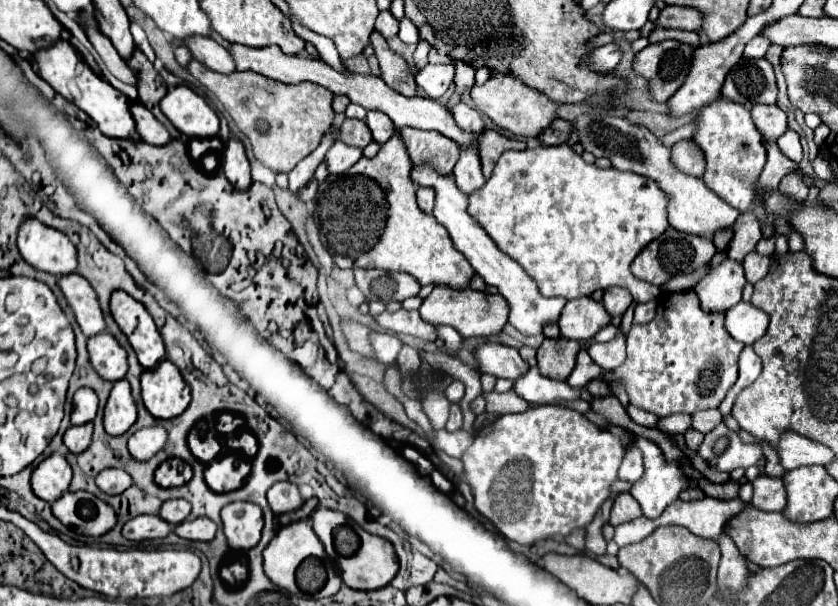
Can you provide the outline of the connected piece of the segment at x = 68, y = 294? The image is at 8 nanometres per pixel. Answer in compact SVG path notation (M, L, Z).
M77 273L61 275L59 289L63 291L69 307L75 313L75 319L77 319L81 331L87 337L93 337L101 331L105 331L105 321L103 321L103 313L99 309L97 295L93 293L93 287L89 285L89 281L85 277L81 277Z

